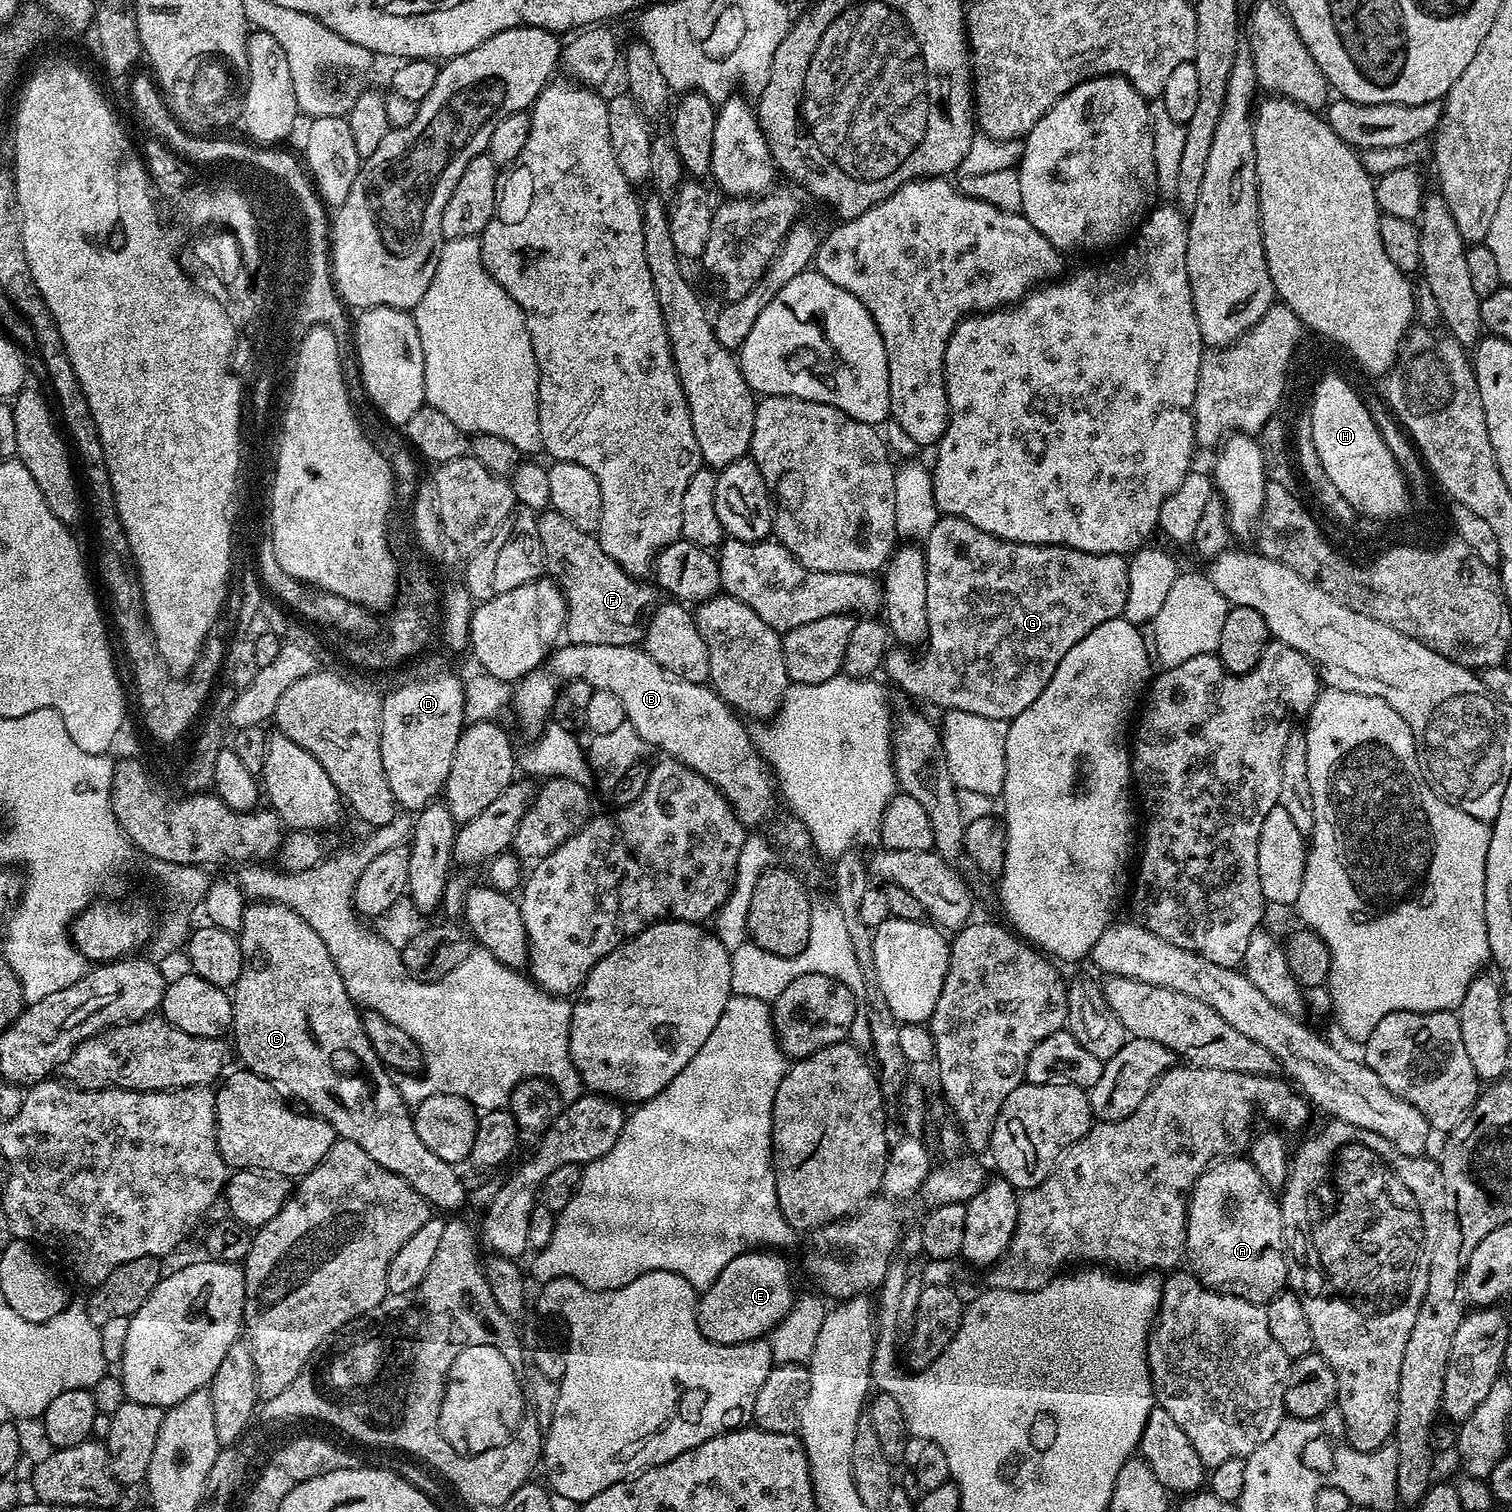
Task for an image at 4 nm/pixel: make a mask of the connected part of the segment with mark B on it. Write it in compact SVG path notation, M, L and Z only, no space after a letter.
M571 642L565 645L565 648L557 647L547 663L535 672L525 675L513 691L512 708L520 715L520 724L526 731L536 734L544 728L556 697L557 682L585 680L593 690L608 688L610 694L618 694L626 720L634 724L638 734L653 749L661 748L665 757L682 761L686 767L693 768L698 774L702 774L702 778L709 780L728 799L730 806L736 811L736 817L745 826L762 823L775 810L776 804L778 805L778 785L771 768L760 757L760 751L752 740L752 732L744 729L745 721L707 683L686 682L686 678L658 666L658 662L654 662L654 658L650 658L650 654L640 646L598 646Z

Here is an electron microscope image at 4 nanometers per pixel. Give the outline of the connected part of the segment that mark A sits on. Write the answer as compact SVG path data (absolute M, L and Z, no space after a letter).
M1218 1160L1203 1172L1192 1187L1186 1226L1186 1264L1192 1275L1197 1276L1207 1288L1225 1292L1228 1296L1241 1296L1255 1304L1267 1305L1279 1292L1285 1291L1288 1282L1288 1258L1284 1247L1280 1201L1274 1195L1273 1189L1262 1182L1251 1160Z

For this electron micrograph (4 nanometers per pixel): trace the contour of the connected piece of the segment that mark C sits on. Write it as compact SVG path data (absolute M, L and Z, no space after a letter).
M252 902L247 905L238 935L240 949L242 950L242 974L238 978L234 991L231 993L232 1027L230 1036L234 1041L235 1055L237 1052L240 1055L241 1062L244 1063L241 1065L247 1071L271 1080L273 1084L283 1089L289 1097L297 1096L305 1104L301 1105L309 1113L318 1115L326 1122L330 1122L330 1126L336 1131L339 1139L354 1142L354 1146L362 1146L362 1150L366 1150L366 1154L370 1154L370 1158L374 1158L374 1162L378 1162L378 1166L398 1174L398 1178L405 1180L419 1196L428 1201L433 1209L441 1208L442 1211L448 1212L444 1214L452 1214L455 1213L452 1212L455 1208L465 1207L466 1187L464 1188L463 1178L456 1173L458 1171L457 1165L443 1161L442 1158L434 1154L433 1150L430 1150L430 1147L422 1142L421 1138L418 1138L410 1106L402 1098L393 1073L385 1068L383 1062L378 1058L378 1054L374 1054L374 1046L370 1046L370 1038L366 1038L366 1030L360 1021L361 1009L348 992L347 984L342 982L342 974L338 974L338 966L334 966L334 958L330 958L330 950L326 950L326 945L322 942L322 938L318 938L318 933L307 922L302 922L302 918L298 918L298 914L294 914L294 910L290 910L286 906Z

